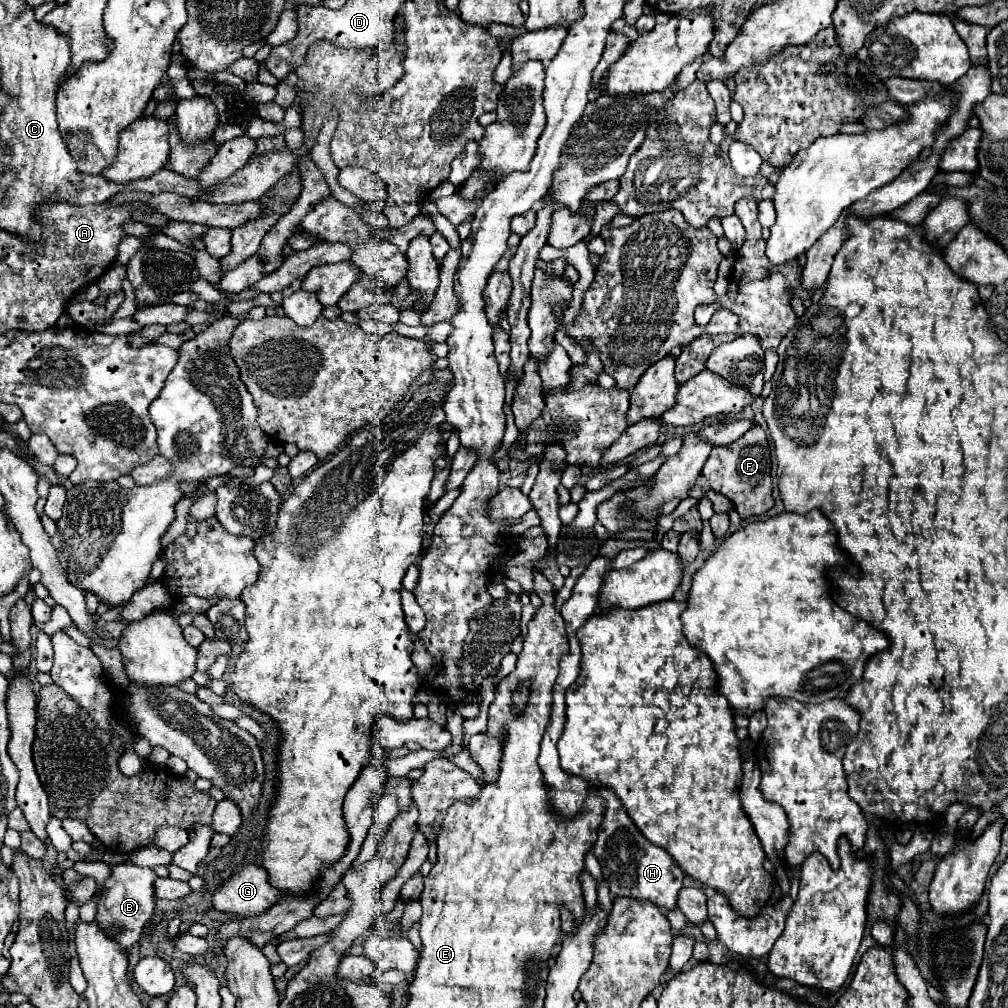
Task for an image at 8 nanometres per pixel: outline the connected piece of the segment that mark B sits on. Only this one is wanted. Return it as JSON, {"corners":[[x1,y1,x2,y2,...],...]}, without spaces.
{"corners":[[130,862,110,864,110,870,112,870,112,874,104,882,100,902,96,906,96,922,110,938,114,938,120,944,122,952,130,954,130,950,140,940,144,924,152,916,154,900,156,900,154,898,154,880,158,876,154,874,152,868,138,868,138,866,132,866]]}

